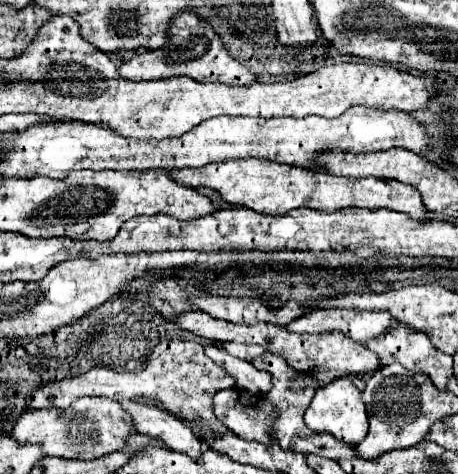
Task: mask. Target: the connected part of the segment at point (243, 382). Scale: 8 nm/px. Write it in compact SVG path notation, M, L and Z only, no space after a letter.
M206 346L206 356L214 360L218 366L222 366L232 378L236 378L236 384L240 390L246 390L250 394L268 394L272 388L272 376L268 372L256 370L250 362L244 362L240 358L228 356L222 348L218 346Z

